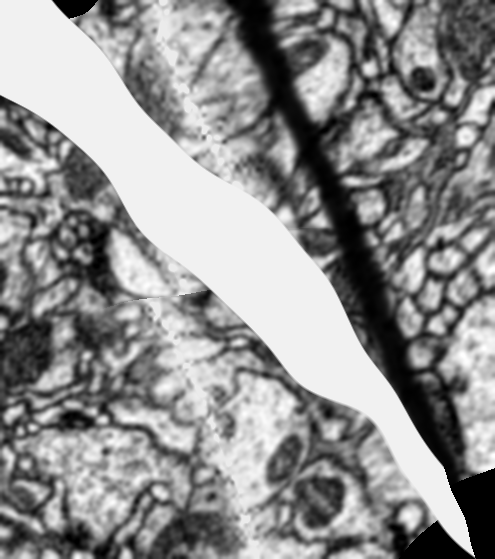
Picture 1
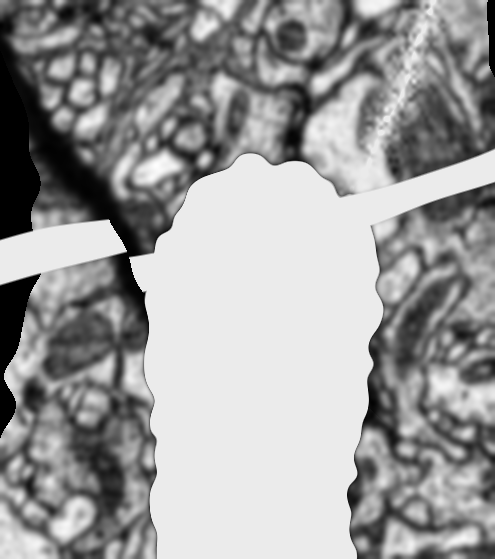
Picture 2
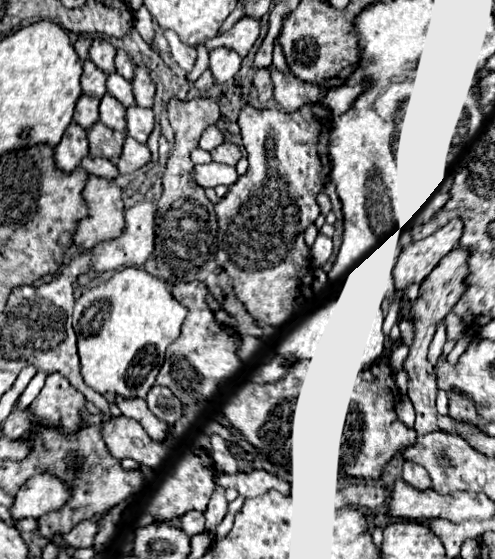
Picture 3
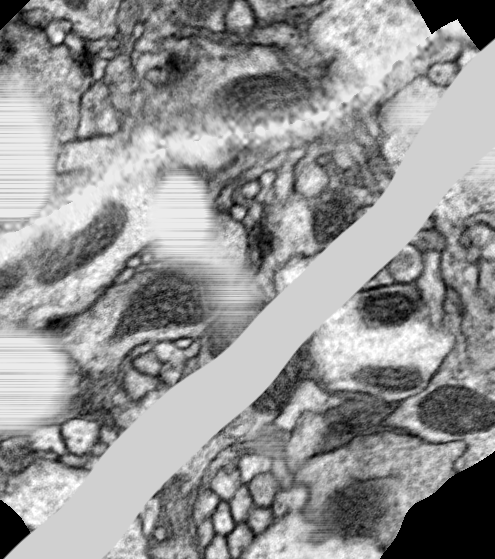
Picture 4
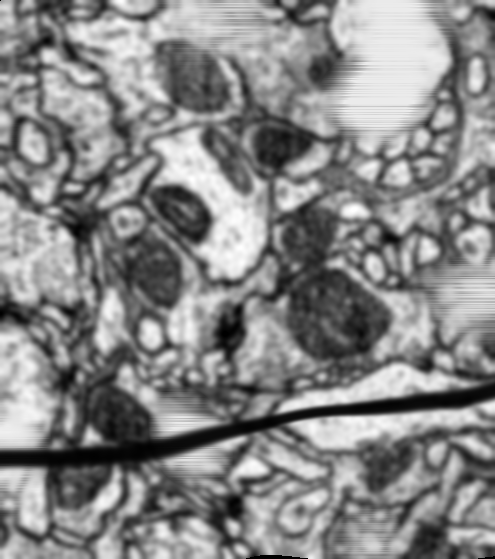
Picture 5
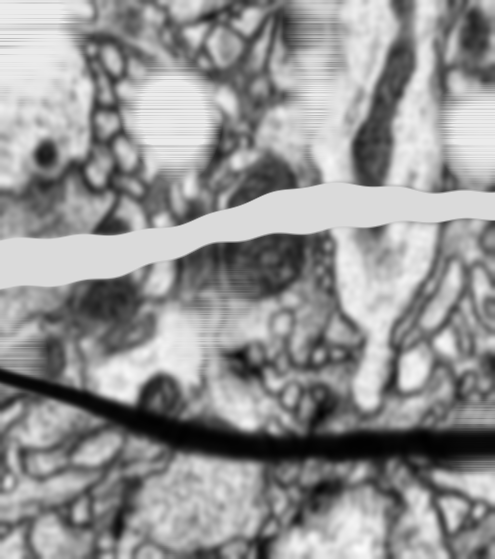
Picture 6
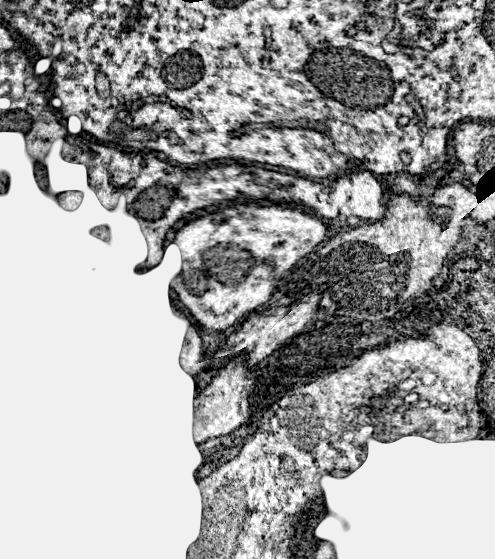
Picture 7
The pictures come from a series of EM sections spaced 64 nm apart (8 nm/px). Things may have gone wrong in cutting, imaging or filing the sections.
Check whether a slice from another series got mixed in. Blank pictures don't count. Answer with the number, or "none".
7

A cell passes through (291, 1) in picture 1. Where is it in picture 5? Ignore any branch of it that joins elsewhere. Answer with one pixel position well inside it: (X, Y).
(436, 454)

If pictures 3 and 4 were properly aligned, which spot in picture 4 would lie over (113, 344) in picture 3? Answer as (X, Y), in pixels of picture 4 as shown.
(405, 346)

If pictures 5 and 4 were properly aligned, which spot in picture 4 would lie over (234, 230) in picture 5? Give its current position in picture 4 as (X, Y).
(333, 336)

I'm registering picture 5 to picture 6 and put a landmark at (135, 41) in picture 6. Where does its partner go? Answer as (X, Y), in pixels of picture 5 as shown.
(465, 140)

